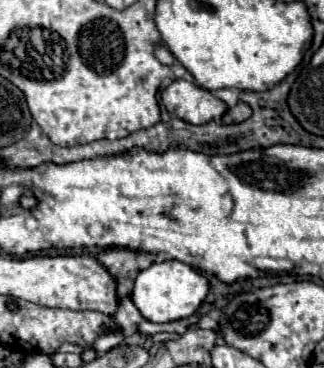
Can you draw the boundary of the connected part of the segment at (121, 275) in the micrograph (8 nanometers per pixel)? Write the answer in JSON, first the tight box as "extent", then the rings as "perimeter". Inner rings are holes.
{"extent":[96,249,156,299],"perimeter":[[[104,249],[96,255],[96,259],[116,279],[118,299],[128,297],[132,293],[132,283],[136,275],[156,261],[154,255],[142,251],[130,251],[130,249]]]}

